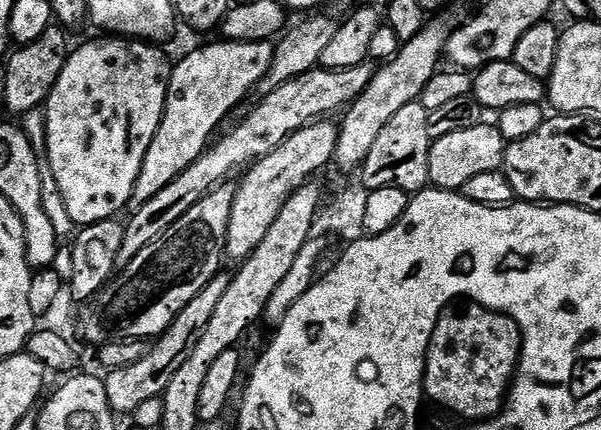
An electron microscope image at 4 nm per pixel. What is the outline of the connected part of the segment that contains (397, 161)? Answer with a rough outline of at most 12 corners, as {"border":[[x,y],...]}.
{"border":[[404,105],[369,149],[372,192],[428,186],[429,113]]}

